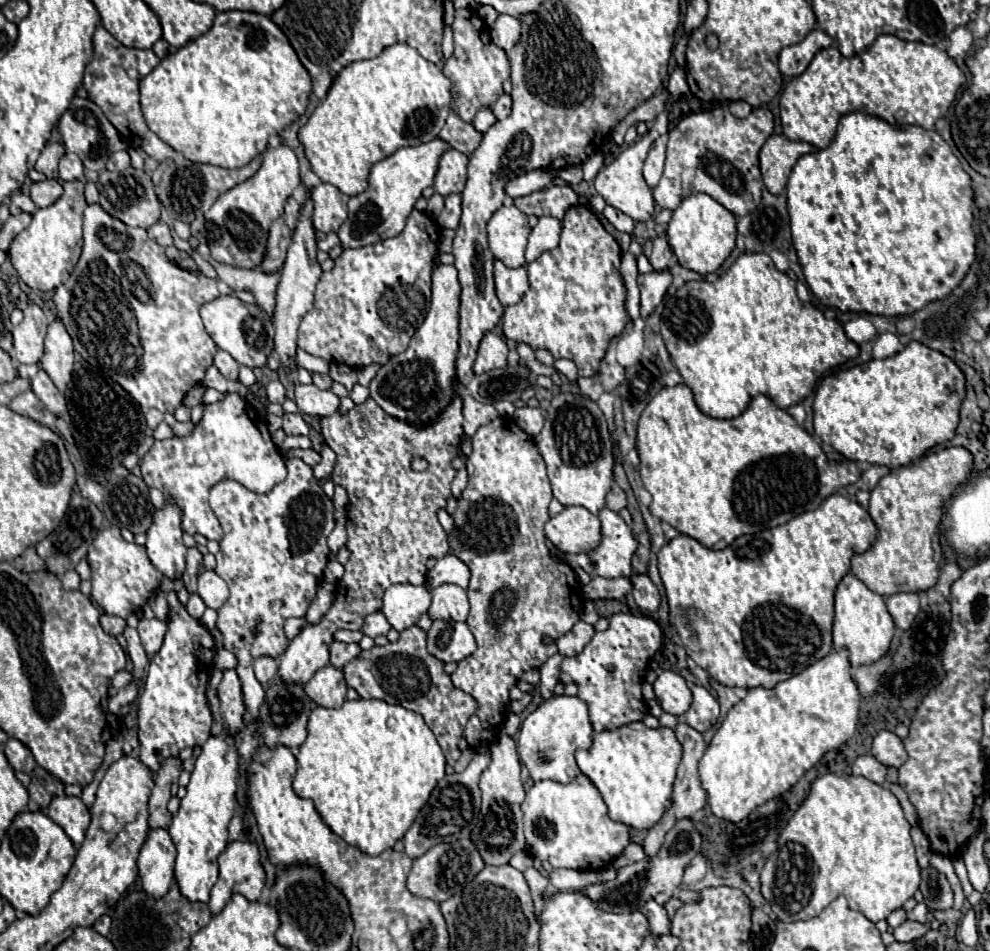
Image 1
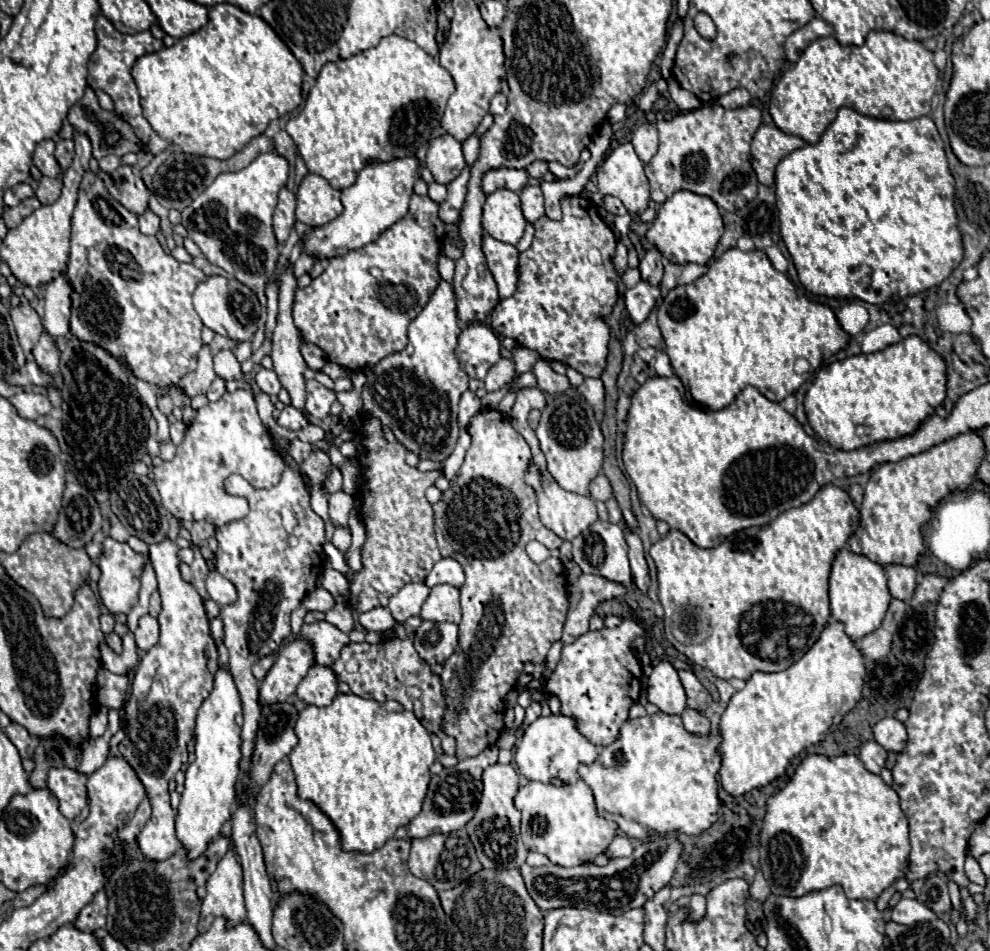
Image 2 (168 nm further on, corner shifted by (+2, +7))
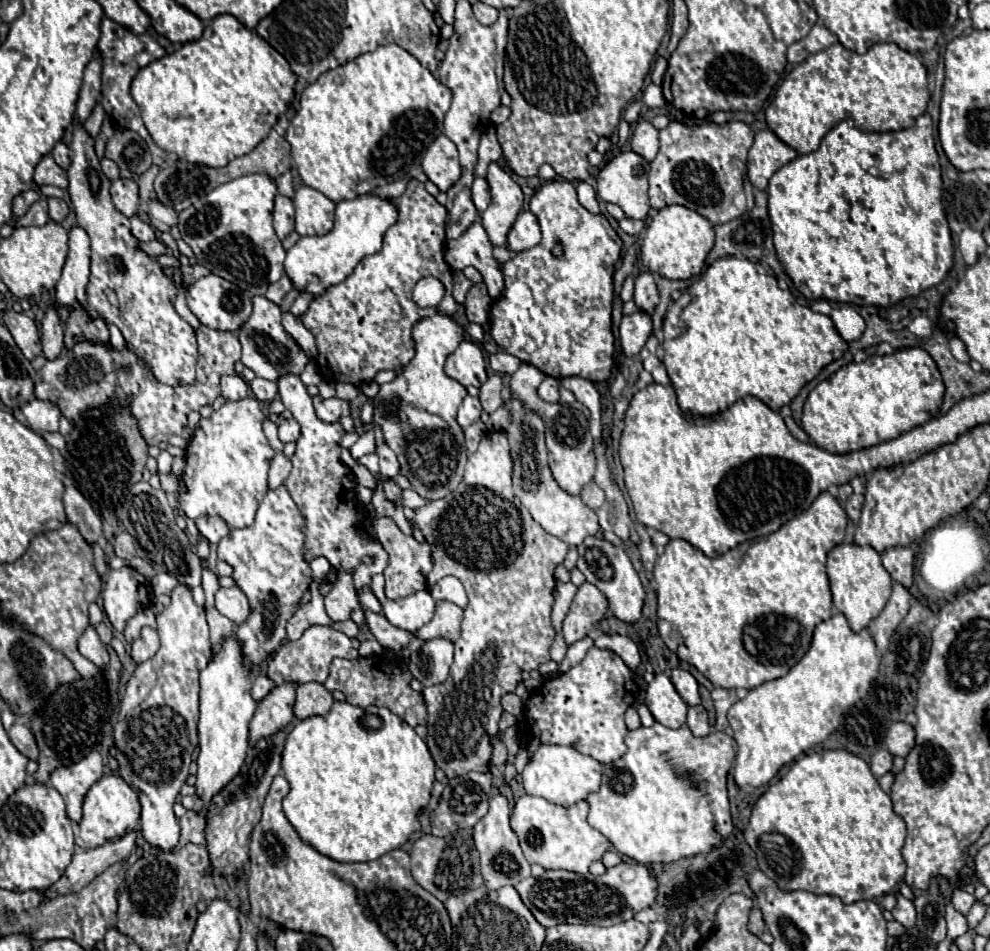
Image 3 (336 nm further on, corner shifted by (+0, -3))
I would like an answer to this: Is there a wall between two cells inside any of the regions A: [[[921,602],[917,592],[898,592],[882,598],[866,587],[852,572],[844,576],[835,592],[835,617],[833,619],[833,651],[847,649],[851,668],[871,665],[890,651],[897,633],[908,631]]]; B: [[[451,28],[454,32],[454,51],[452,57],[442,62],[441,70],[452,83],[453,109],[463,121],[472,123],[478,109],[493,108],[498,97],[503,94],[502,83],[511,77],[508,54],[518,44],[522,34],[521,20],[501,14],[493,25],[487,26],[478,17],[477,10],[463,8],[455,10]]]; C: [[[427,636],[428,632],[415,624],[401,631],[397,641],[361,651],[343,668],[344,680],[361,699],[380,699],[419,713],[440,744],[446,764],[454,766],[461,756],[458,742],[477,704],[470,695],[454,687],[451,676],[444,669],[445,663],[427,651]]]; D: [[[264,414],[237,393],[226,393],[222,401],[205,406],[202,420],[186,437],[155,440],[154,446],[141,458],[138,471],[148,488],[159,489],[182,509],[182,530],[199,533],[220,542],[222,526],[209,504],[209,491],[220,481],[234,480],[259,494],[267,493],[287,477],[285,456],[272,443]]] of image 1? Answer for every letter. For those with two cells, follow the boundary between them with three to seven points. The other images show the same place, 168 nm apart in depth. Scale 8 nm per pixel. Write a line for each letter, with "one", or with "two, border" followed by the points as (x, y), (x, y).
A: two, border (884, 598), (885, 606), (898, 632)
B: two, border (489, 26), (489, 37), (507, 55)
C: one
D: one

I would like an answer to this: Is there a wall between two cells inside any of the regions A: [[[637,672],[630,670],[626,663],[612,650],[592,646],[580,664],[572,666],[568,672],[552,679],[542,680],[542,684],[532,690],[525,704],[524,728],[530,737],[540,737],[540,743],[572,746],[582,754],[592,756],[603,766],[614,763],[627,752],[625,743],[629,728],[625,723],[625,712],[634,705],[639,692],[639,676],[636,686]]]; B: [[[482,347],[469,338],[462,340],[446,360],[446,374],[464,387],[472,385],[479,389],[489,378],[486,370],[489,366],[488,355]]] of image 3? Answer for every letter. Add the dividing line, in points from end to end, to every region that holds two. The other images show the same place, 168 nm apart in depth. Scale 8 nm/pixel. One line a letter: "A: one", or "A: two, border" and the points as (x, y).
A: one
B: one

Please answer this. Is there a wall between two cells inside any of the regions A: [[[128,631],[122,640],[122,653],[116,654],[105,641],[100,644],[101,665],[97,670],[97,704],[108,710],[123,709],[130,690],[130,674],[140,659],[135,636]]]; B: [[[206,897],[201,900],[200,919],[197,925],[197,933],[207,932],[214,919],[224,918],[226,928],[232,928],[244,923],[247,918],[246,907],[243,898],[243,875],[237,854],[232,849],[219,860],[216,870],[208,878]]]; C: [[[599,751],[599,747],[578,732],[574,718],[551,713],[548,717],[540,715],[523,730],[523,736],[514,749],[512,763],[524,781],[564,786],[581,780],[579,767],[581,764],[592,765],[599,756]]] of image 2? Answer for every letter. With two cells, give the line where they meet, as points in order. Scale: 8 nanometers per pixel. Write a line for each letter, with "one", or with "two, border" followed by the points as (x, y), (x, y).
A: two, border (101, 663), (114, 673), (126, 674), (128, 676)
B: one
C: one

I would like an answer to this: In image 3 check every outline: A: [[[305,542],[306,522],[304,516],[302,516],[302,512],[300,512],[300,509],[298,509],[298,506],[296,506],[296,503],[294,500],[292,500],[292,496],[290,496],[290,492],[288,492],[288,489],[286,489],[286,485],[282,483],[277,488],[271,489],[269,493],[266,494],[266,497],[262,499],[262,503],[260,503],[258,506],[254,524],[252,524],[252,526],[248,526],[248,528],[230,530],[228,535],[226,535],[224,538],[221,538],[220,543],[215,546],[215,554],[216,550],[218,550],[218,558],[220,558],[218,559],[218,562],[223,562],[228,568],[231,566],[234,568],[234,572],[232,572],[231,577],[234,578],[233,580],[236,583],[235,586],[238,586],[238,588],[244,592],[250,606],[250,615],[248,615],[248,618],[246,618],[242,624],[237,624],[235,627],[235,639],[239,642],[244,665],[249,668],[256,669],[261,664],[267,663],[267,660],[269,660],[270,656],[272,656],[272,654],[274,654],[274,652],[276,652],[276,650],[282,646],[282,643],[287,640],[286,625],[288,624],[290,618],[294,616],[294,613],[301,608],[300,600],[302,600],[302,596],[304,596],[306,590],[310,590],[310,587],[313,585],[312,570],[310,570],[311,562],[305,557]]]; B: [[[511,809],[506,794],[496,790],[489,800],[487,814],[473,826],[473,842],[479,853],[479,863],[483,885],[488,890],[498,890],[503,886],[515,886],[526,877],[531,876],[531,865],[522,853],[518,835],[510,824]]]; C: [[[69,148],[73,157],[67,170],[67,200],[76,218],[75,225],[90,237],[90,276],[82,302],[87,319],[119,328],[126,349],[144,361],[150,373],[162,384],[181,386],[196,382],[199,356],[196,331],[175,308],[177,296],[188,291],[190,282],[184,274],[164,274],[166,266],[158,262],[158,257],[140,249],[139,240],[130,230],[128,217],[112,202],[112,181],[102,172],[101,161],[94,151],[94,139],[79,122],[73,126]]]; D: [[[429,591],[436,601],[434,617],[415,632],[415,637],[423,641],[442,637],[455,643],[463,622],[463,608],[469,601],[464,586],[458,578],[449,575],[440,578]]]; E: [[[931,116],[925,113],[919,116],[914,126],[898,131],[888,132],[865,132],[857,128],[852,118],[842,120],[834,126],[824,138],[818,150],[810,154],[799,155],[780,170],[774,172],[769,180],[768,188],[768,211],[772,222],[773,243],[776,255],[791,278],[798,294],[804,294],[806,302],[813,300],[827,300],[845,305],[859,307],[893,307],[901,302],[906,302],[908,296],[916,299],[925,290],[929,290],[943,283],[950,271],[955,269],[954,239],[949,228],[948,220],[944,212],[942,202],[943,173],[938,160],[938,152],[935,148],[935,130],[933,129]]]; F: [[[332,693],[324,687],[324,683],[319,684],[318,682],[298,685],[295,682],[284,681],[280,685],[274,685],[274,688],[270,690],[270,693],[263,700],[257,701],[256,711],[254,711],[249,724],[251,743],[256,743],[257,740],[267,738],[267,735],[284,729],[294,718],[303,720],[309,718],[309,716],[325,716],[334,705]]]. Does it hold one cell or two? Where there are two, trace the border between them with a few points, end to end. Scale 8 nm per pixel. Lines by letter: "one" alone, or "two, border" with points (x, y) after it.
A: one
B: one
C: one
D: two, border (436, 601), (442, 599), (452, 601), (462, 609)
E: one
F: two, border (299, 685), (295, 689), (293, 704), (293, 714), (295, 717)

